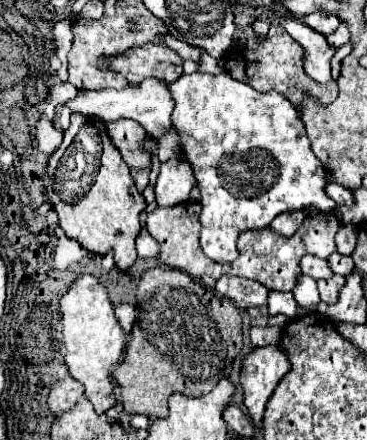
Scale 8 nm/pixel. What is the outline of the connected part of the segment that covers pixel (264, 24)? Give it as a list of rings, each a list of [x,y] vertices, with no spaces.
[[[257,17],[255,21],[253,21],[253,31],[260,39],[263,39],[270,28],[271,18],[270,17]]]

